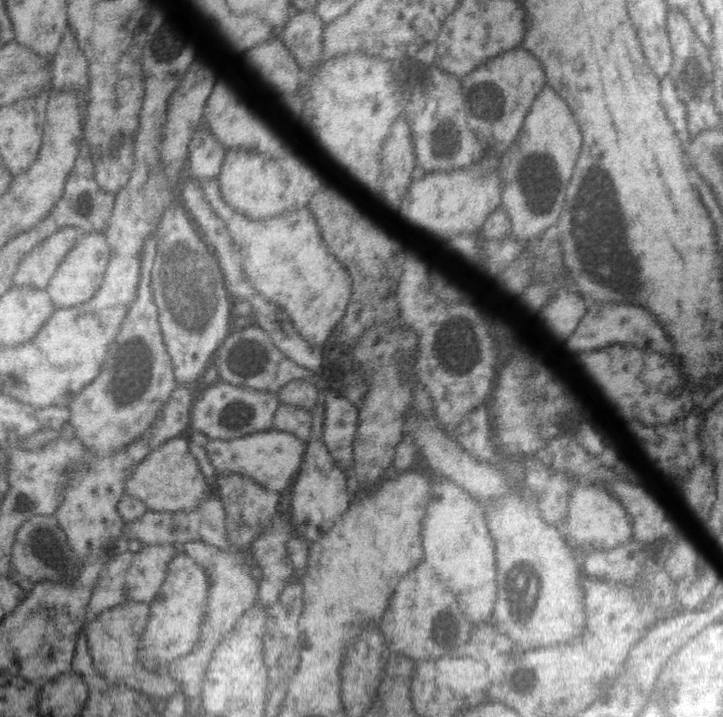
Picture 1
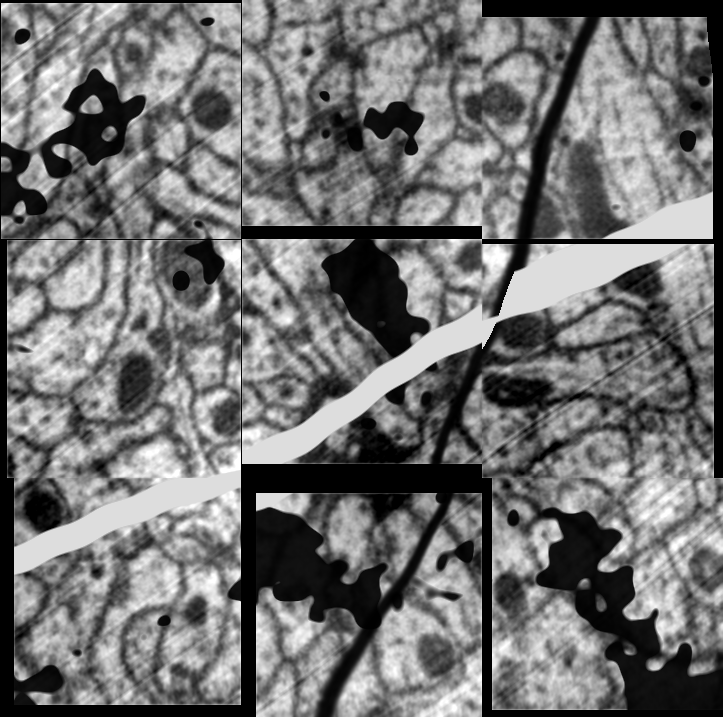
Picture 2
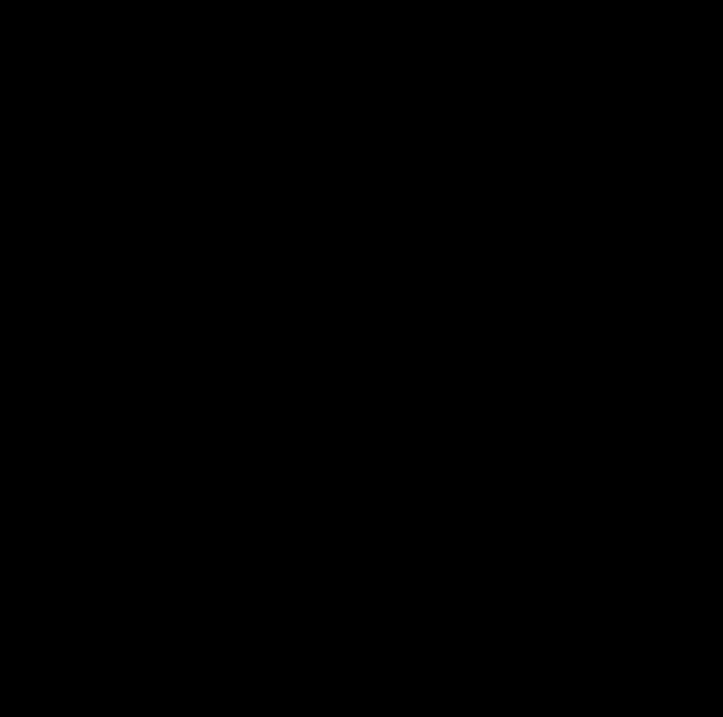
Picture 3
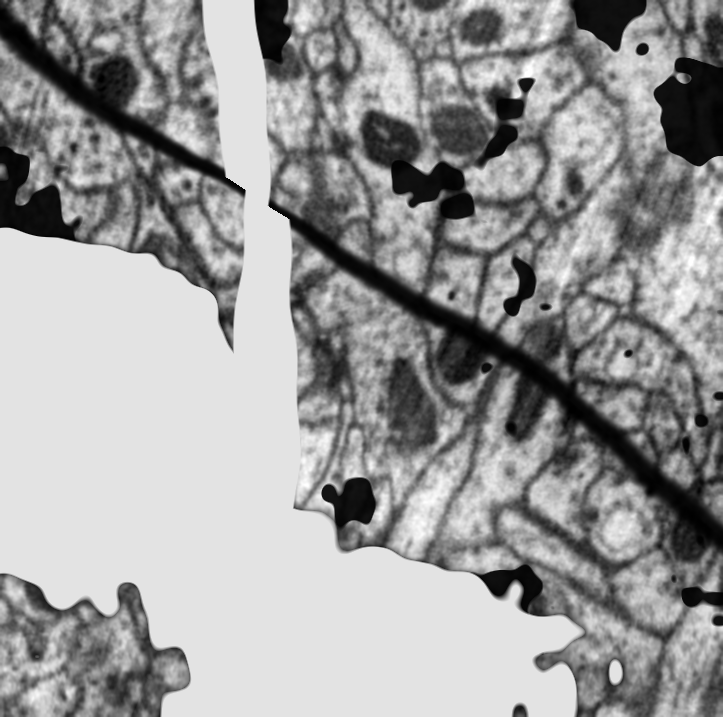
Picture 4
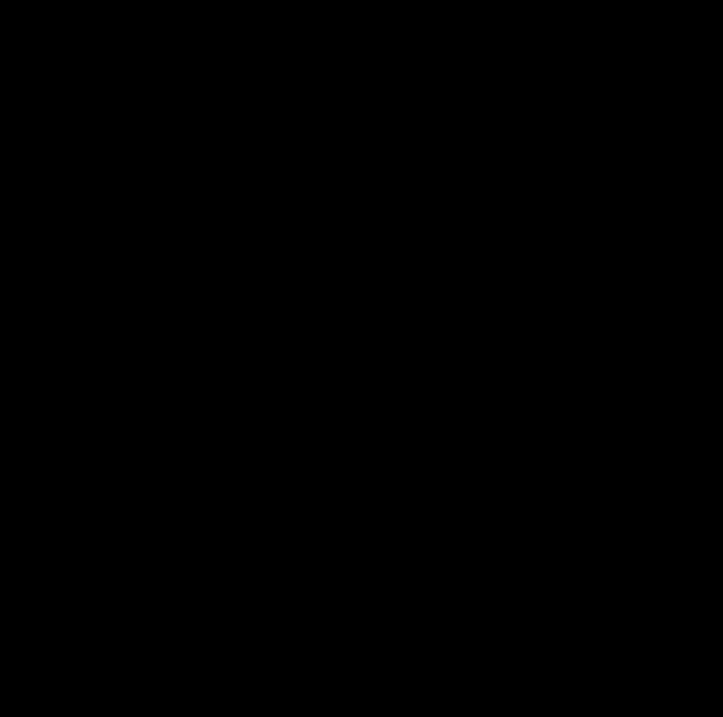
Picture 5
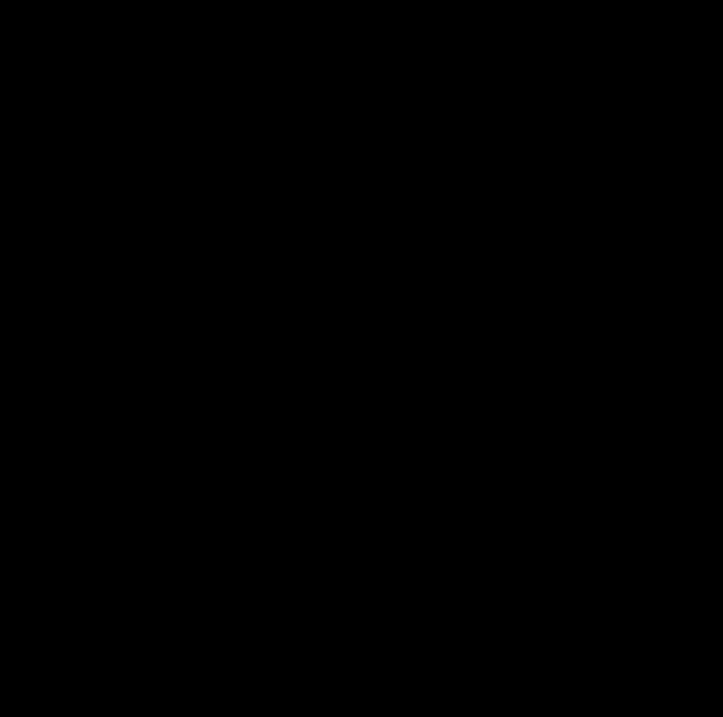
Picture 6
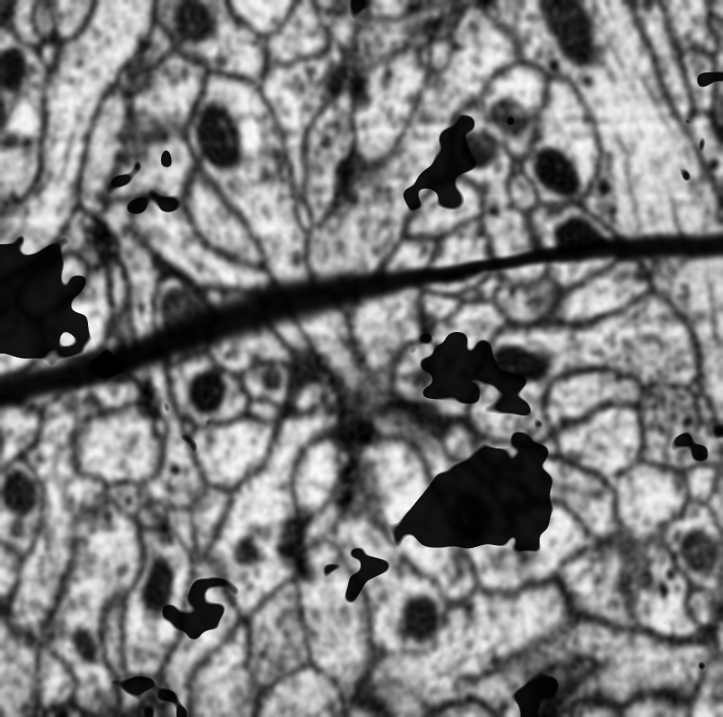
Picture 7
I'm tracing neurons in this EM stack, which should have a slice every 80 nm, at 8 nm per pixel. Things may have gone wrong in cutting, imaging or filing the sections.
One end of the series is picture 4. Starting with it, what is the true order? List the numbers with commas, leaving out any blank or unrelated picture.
4, 1, 2, 7

